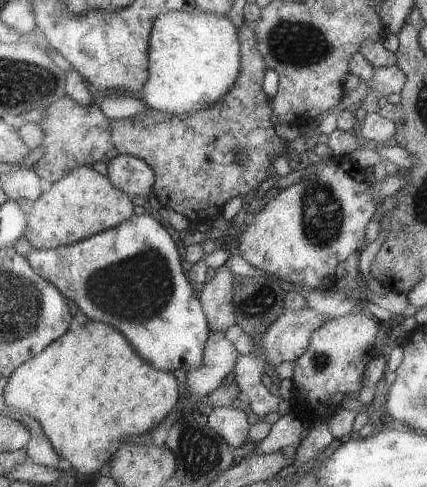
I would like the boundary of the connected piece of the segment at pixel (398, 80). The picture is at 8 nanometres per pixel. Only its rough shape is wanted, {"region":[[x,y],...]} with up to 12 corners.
{"region":[[396,64],[375,67],[366,81],[366,113],[378,113],[380,95],[400,91],[406,75]]}

